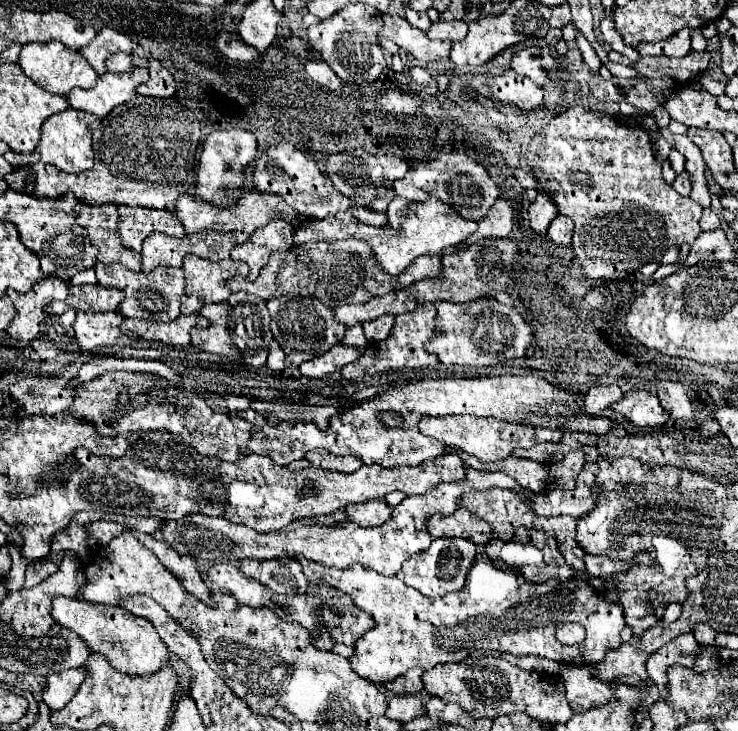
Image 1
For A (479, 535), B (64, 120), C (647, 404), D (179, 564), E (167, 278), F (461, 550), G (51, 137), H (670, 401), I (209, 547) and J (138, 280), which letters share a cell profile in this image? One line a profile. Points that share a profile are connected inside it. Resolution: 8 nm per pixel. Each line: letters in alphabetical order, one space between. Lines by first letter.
A
B G
C
D
E J
F
H
I

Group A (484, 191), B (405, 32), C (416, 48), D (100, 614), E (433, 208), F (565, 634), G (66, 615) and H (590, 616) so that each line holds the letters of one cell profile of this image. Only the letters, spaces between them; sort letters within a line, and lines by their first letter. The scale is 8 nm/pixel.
A
B C
D G
E
F
H

